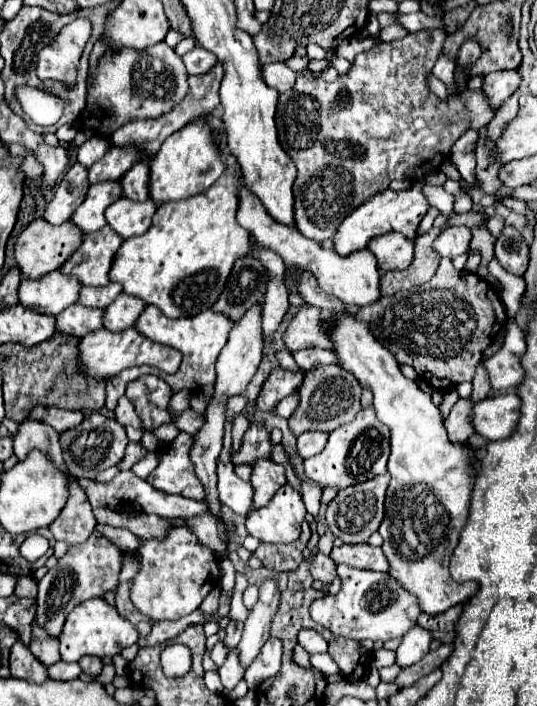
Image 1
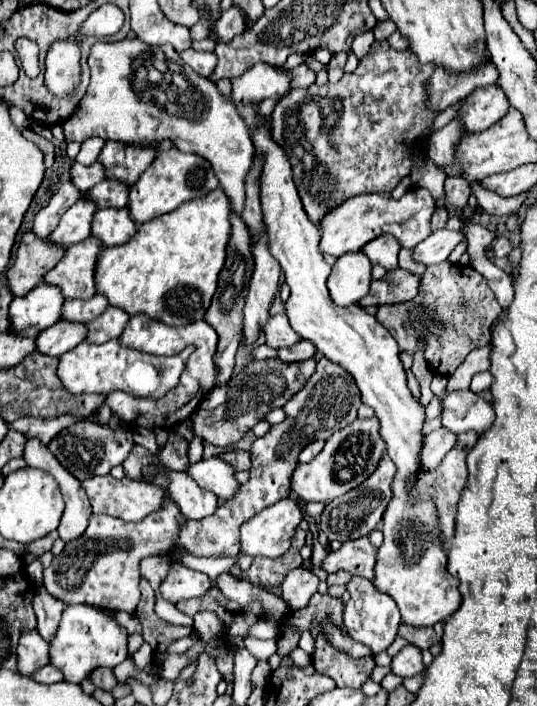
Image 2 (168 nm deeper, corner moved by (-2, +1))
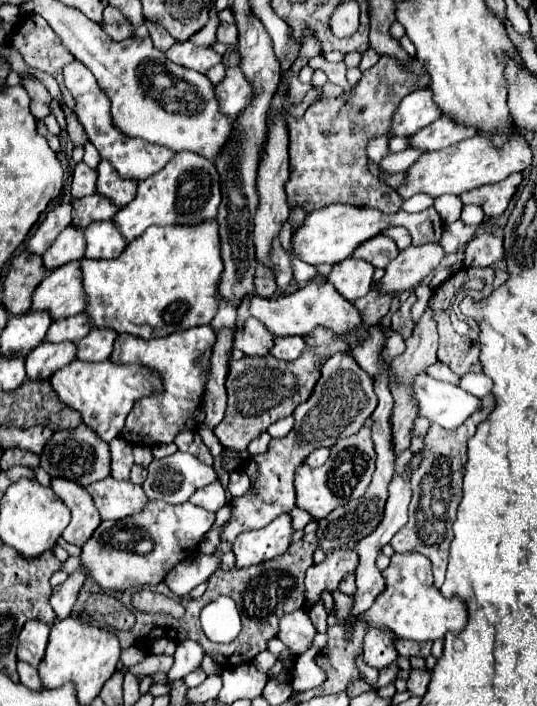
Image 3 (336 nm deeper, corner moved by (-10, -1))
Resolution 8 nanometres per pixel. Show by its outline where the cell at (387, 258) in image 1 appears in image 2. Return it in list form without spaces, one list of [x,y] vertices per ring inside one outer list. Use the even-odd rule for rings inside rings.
[[[379,236],[371,242],[367,242],[367,246],[363,246],[363,252],[371,260],[371,264],[373,266],[379,264],[385,270],[395,270],[397,268],[399,250],[401,250],[401,244],[395,236]]]

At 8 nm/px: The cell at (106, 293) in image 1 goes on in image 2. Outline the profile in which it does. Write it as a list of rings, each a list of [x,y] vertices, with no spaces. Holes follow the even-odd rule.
[[[95,294],[89,300],[65,300],[63,304],[63,318],[77,320],[77,322],[91,322],[95,320],[105,308],[109,306],[107,298],[103,294]]]

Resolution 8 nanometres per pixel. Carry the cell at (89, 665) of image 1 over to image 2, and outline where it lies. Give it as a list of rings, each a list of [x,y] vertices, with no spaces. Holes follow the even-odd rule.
[[[95,668],[89,678],[93,680],[93,684],[97,688],[103,688],[103,690],[113,690],[113,686],[117,684],[111,668]]]

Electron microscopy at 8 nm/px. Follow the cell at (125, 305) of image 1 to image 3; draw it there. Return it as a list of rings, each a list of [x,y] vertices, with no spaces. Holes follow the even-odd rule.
[[[107,328],[105,330],[91,330],[83,340],[79,340],[75,358],[83,360],[83,362],[107,360],[115,338],[117,338],[115,332],[107,332]]]

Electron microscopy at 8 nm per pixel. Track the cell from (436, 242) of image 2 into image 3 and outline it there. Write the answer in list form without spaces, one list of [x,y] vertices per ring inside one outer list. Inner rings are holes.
[[[441,244],[409,246],[399,252],[397,258],[385,268],[385,276],[377,282],[377,290],[383,296],[399,296],[413,290],[421,280],[435,270],[439,260],[445,256]]]

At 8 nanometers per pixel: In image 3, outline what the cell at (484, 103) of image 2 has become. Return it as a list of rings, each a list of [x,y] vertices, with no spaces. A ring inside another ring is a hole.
[[[435,120],[427,128],[419,130],[409,138],[409,148],[417,148],[423,152],[435,152],[449,148],[461,140],[471,138],[471,132],[467,128],[457,128],[457,124],[451,124],[451,120]]]

